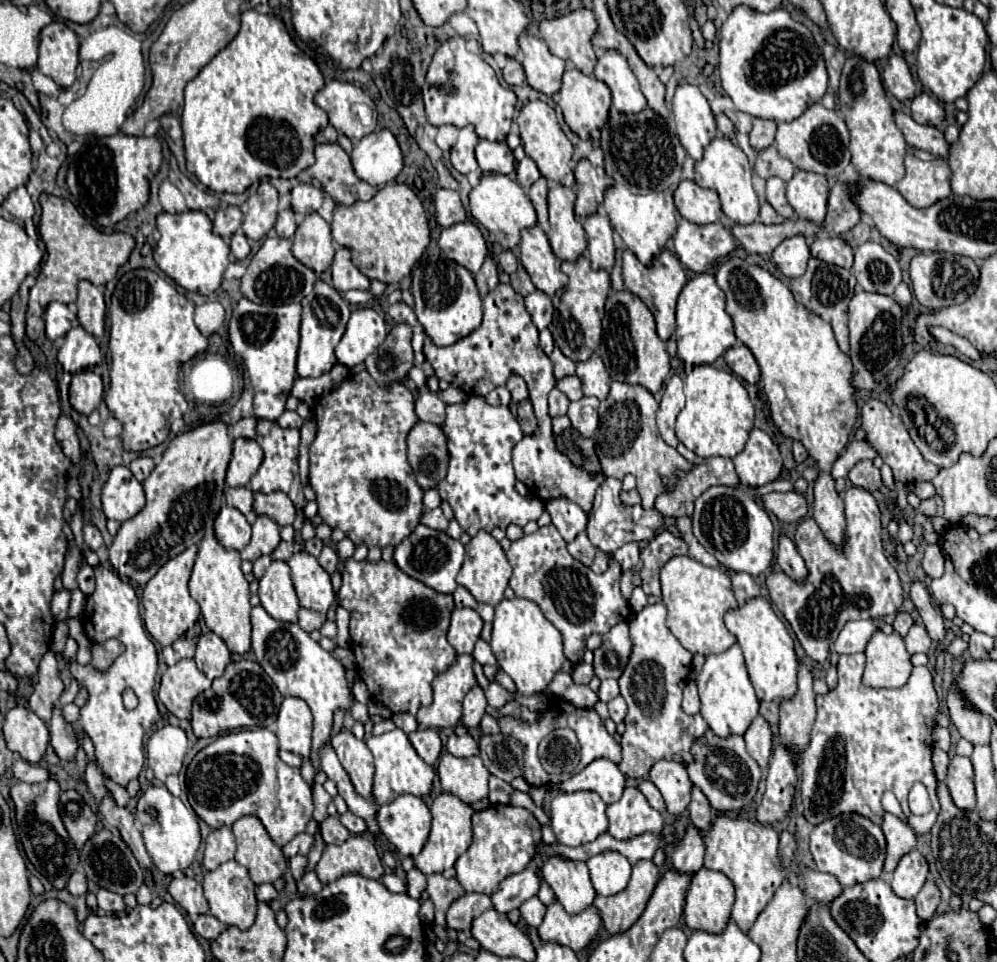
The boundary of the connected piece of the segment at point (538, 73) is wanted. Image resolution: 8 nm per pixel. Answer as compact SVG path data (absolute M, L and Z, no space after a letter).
M522 33L518 37L518 45L522 51L522 67L526 71L528 85L544 95L554 95L560 89L560 79L566 69L566 61L552 55L548 45L530 33Z

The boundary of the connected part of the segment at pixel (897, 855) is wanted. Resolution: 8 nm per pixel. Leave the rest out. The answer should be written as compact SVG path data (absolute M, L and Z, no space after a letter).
M884 813L884 817L882 817L882 831L884 831L886 841L888 841L884 871L892 873L896 869L898 861L908 851L912 851L916 847L916 835L914 835L910 825L906 825L900 817L896 817L892 813Z

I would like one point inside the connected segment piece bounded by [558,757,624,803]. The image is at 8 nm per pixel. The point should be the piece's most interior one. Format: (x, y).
(603, 776)

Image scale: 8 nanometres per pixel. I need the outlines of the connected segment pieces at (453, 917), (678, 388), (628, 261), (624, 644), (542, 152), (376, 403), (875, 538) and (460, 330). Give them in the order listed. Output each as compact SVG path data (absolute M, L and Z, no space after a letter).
M464 893L462 897L458 897L448 913L446 913L446 923L448 923L447 936L450 940L457 940L457 931L468 931L470 923L484 913L486 909L492 907L492 901L488 899L488 895L478 895L478 893Z
M672 375L670 381L666 383L666 389L664 389L664 395L662 395L662 401L660 401L660 409L656 413L660 437L670 447L678 445L678 439L674 435L674 421L676 421L676 415L682 411L682 407L684 407L682 379L678 375Z
M666 247L650 261L650 265L642 265L636 255L628 249L624 249L622 253L622 279L624 279L624 285L630 293L638 295L646 307L652 311L654 319L656 319L656 329L658 329L658 335L662 341L670 339L674 329L676 329L676 299L686 283L686 273L684 273L684 267L682 263L678 261L676 255L672 255Z
M628 623L614 625L604 637L602 645L594 651L594 675L598 679L620 679L632 651L632 641L628 635Z
M530 101L520 109L518 127L520 127L520 139L522 139L522 145L526 149L526 155L532 157L534 163L540 167L542 177L556 181L564 187L574 187L574 183L576 183L574 173L568 165L572 161L572 143L568 141L568 137L560 129L554 109L542 101Z
M362 371L350 375L334 391L320 397L314 405L314 419L318 431L310 445L310 487L316 493L322 523L344 531L354 545L366 543L368 547L386 547L404 541L420 523L422 515L420 487L406 459L406 435L418 423L412 393L400 381L380 387L368 371Z
M850 487L844 495L848 543L844 553L838 553L822 535L814 519L804 519L796 529L796 547L806 561L808 577L800 585L788 575L772 573L768 577L768 589L772 603L782 611L806 655L816 663L826 663L830 647L836 641L840 629L852 619L878 619L898 613L902 605L902 585L896 569L884 555L880 541L880 509L876 499L860 489Z
M444 255L426 257L414 267L412 295L416 301L416 317L436 345L452 345L464 335L470 335L482 323L482 299L472 273Z

